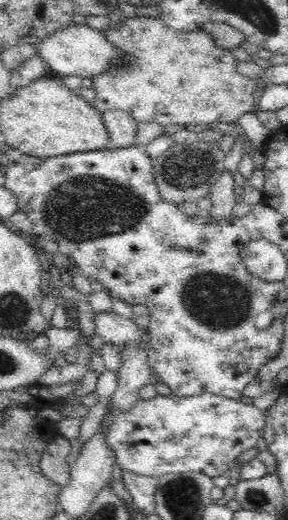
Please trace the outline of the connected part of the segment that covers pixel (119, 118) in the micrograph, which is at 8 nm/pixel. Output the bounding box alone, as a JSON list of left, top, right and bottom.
[102,109,137,148]

